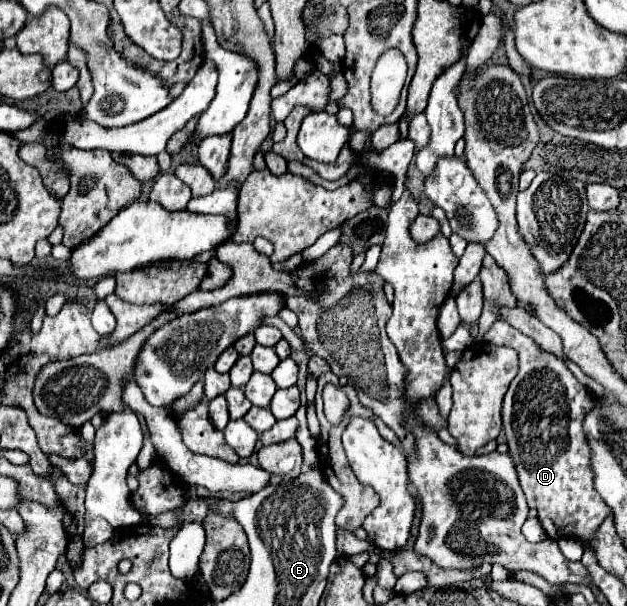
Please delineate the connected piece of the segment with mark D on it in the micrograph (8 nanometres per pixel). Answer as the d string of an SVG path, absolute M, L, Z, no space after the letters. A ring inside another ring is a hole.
M497 320L483 340L511 346L519 354L519 374L503 400L503 430L527 504L539 512L539 522L549 538L571 536L591 542L603 516L611 514L593 488L591 448L583 432L583 418L595 408L591 392L577 382L563 360L541 350L505 320Z

